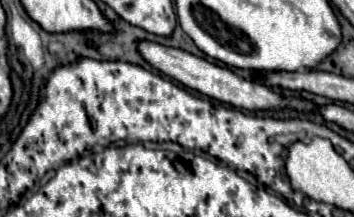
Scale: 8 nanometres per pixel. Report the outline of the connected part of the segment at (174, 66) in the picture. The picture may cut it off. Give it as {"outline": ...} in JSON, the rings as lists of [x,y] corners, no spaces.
{"outline":[[[142,41],[138,45],[138,51],[158,71],[162,71],[164,75],[176,79],[178,83],[182,83],[182,85],[186,85],[194,91],[200,91],[202,95],[206,95],[210,99],[230,103],[232,107],[248,109],[248,111],[268,111],[268,109],[280,109],[280,105],[284,105],[284,101],[280,101],[280,93],[272,91],[268,85],[242,79],[236,73],[232,73],[228,67],[218,67],[218,65],[208,63],[206,59],[196,57],[192,53],[186,53],[182,49],[164,47],[164,45],[158,45],[158,43],[152,43],[152,41]]]}

